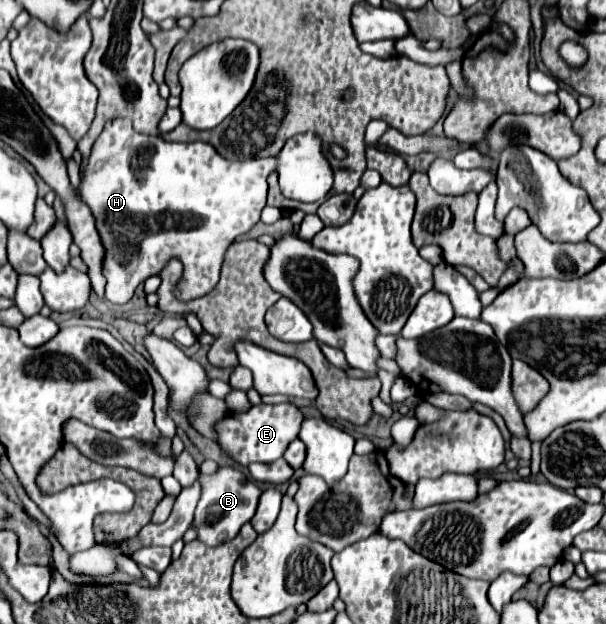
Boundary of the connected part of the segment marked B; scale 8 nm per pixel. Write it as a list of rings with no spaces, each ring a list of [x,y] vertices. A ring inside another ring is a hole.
[[[220,466],[214,474],[208,476],[200,474],[200,486],[202,486],[202,496],[194,512],[194,526],[198,530],[198,538],[204,544],[218,546],[234,538],[242,528],[242,524],[252,520],[262,490],[256,484],[252,484],[240,470],[228,466]]]

